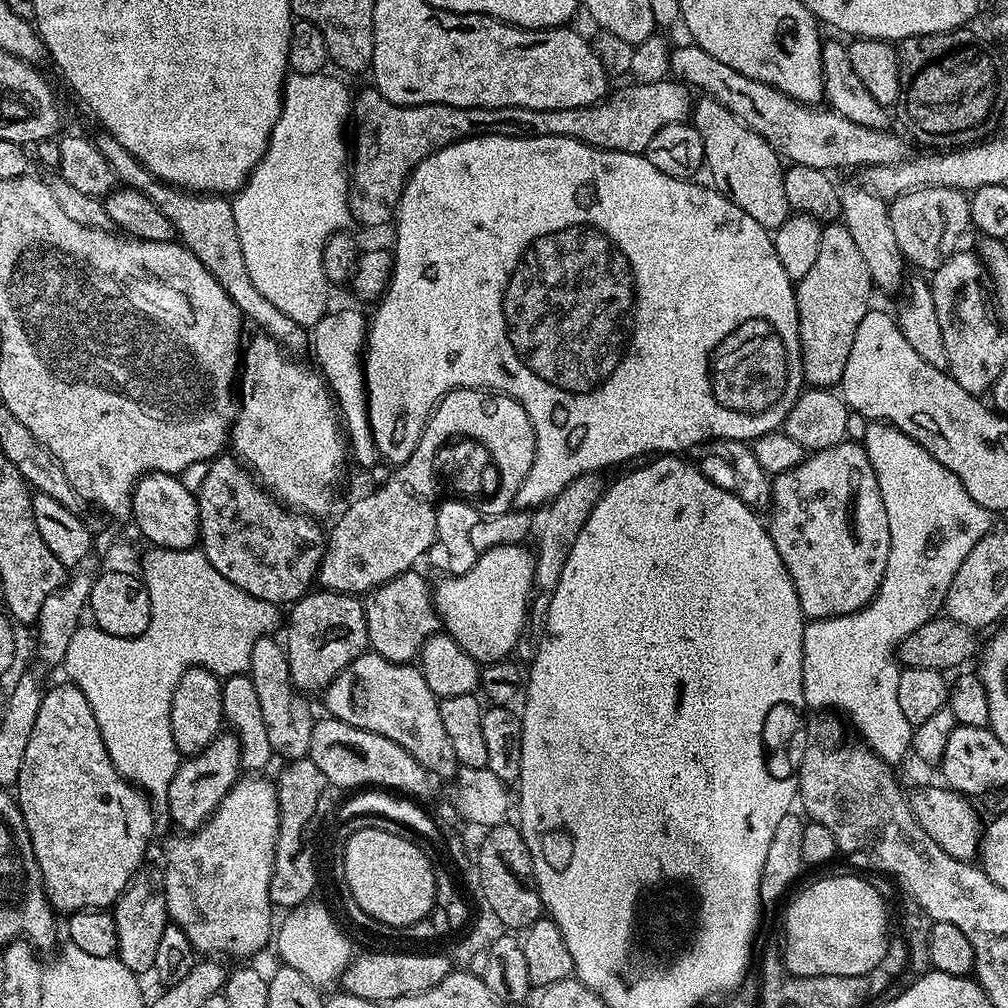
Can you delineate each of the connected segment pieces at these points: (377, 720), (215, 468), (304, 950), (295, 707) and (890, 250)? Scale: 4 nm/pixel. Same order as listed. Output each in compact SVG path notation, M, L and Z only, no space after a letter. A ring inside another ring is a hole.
M363 652L356 663L345 668L322 693L327 715L350 726L382 734L390 742L398 742L429 773L455 777L458 772L454 746L442 727L440 700L426 686L419 667L411 663L395 664L377 652Z
M221 454L209 463L196 501L200 511L199 547L227 581L277 606L291 605L308 594L326 541L325 529L320 529L313 517L277 503L232 454Z
M309 902L293 908L281 924L279 921L274 932L274 948L276 944L276 952L280 955L279 963L285 968L298 970L306 982L317 986L335 985L354 955L354 944L346 935L345 929L336 925L327 906L316 903Z
M267 635L255 642L248 675L254 684L254 690L257 691L258 702L261 703L262 718L265 719L266 734L269 735L272 751L291 762L308 756L316 716L292 683L287 651L274 639L276 638Z
M863 186L857 188L840 188L840 210L842 222L850 230L854 243L858 245L866 266L870 266L870 278L877 289L885 288L892 292L905 283L904 268L906 261L900 253L898 238L894 238L894 226L890 226L888 213L889 201L875 196L871 190Z

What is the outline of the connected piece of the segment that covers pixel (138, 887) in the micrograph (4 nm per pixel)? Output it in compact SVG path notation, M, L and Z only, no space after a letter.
M137 871L134 877L135 882L129 884L127 890L116 899L112 912L114 922L118 926L116 955L131 972L137 974L152 972L158 941L162 938L162 930L166 930L170 922L166 906L166 890L161 883L161 873L144 871Z

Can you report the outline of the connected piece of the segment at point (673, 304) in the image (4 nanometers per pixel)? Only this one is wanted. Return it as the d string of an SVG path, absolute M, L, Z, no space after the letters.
M468 136L464 140L454 142L450 146L440 148L434 154L430 154L418 167L408 175L404 183L404 189L400 195L400 205L396 207L394 217L394 229L396 228L396 248L392 258L392 277L387 290L375 305L376 313L370 316L368 325L368 339L366 351L362 356L362 371L364 373L363 391L368 394L368 417L370 418L370 430L374 434L374 446L381 461L389 460L392 466L399 466L414 454L416 443L420 435L424 433L424 427L428 424L428 417L436 409L436 401L442 399L448 392L456 388L482 388L499 392L510 398L514 398L526 410L530 422L534 426L536 435L536 453L534 462L516 491L515 507L520 510L536 510L547 505L574 478L578 478L587 472L603 473L604 468L612 468L615 464L624 464L635 456L647 457L649 454L684 454L687 448L695 444L703 445L705 442L718 440L742 440L751 442L762 434L783 429L786 414L790 414L790 406L798 399L801 392L805 391L804 363L800 353L800 323L798 322L798 306L796 305L796 290L794 281L788 277L786 270L782 270L782 262L778 262L776 248L772 244L772 236L769 229L764 228L746 210L738 210L734 202L727 200L720 192L711 186L703 188L700 184L692 184L691 179L679 180L670 174L662 174L658 166L649 162L647 155L638 152L612 152L609 148L592 148L581 140L566 138L565 136L505 136L503 138L489 139L486 136Z

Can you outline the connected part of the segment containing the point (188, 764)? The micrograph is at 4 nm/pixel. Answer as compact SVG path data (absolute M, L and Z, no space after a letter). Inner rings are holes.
M235 735L216 736L210 742L210 746L206 746L206 750L202 750L196 756L181 759L174 774L174 782L170 782L167 819L173 820L180 827L177 829L185 833L201 828L216 813L217 806L232 789L241 772L240 743L236 741Z

